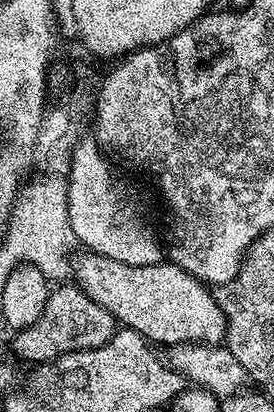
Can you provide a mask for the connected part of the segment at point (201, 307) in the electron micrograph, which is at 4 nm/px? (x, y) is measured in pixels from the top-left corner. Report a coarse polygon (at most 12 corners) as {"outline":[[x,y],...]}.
{"outline":[[93,253],[77,286],[151,344],[226,338],[207,284],[175,263]]}

